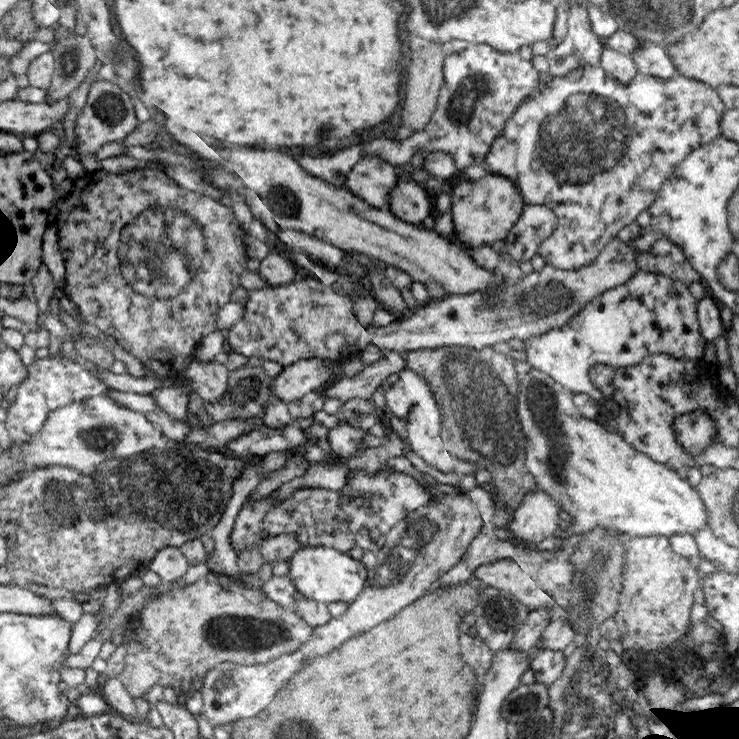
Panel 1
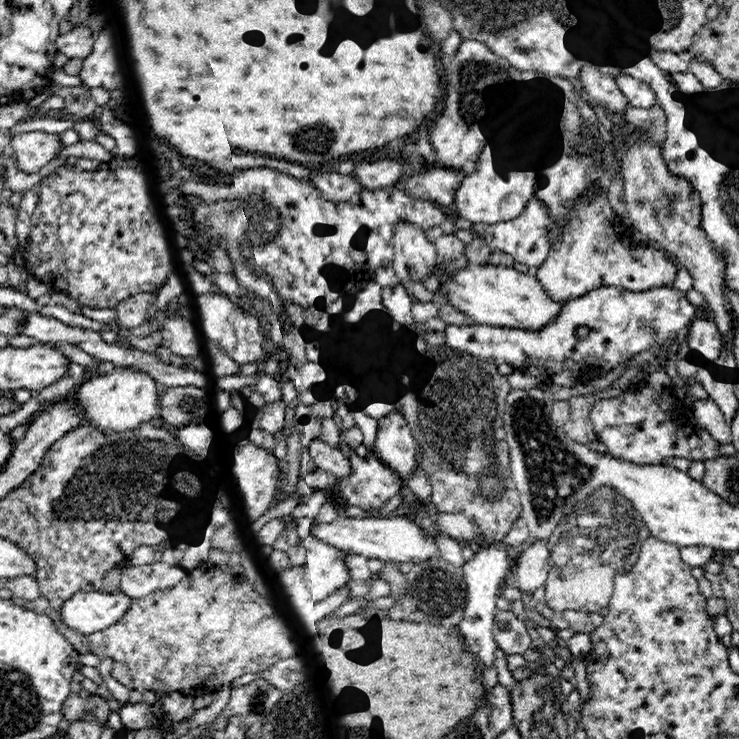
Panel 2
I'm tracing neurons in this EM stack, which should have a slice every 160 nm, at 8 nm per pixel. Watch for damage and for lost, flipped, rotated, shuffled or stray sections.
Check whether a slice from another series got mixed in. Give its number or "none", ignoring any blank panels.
none

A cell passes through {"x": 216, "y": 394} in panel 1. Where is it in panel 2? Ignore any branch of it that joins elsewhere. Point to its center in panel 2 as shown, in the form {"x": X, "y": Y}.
{"x": 180, "y": 335}

